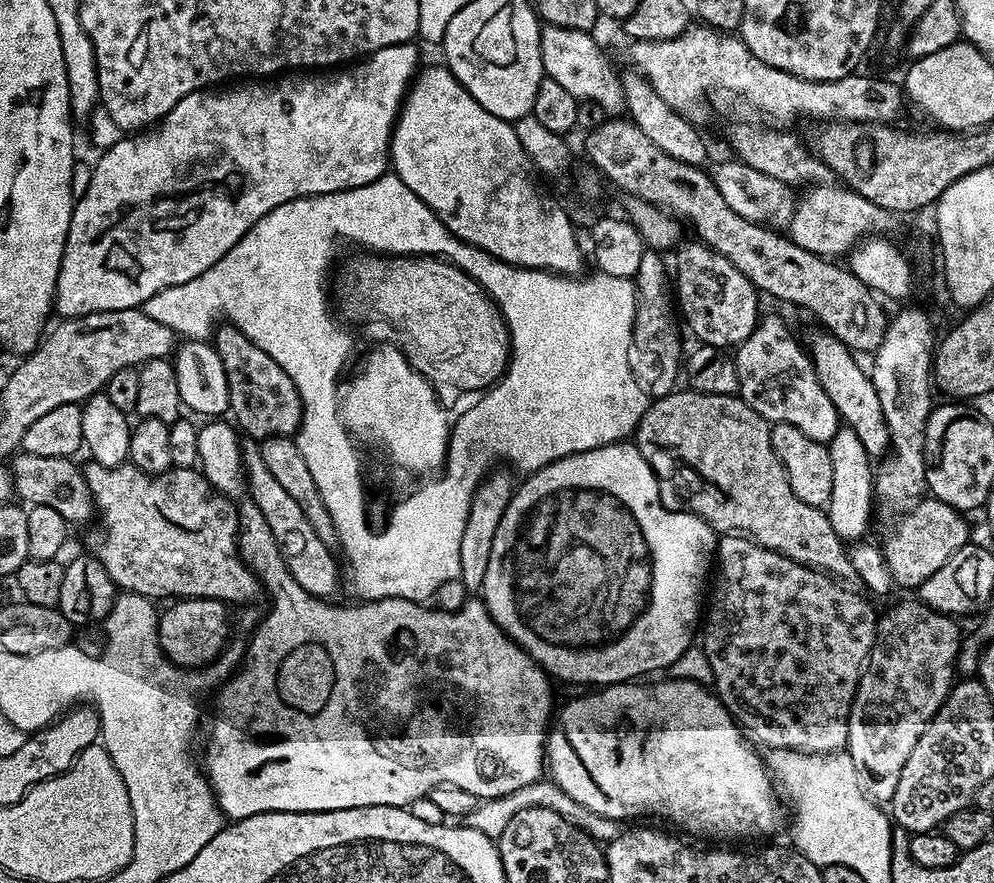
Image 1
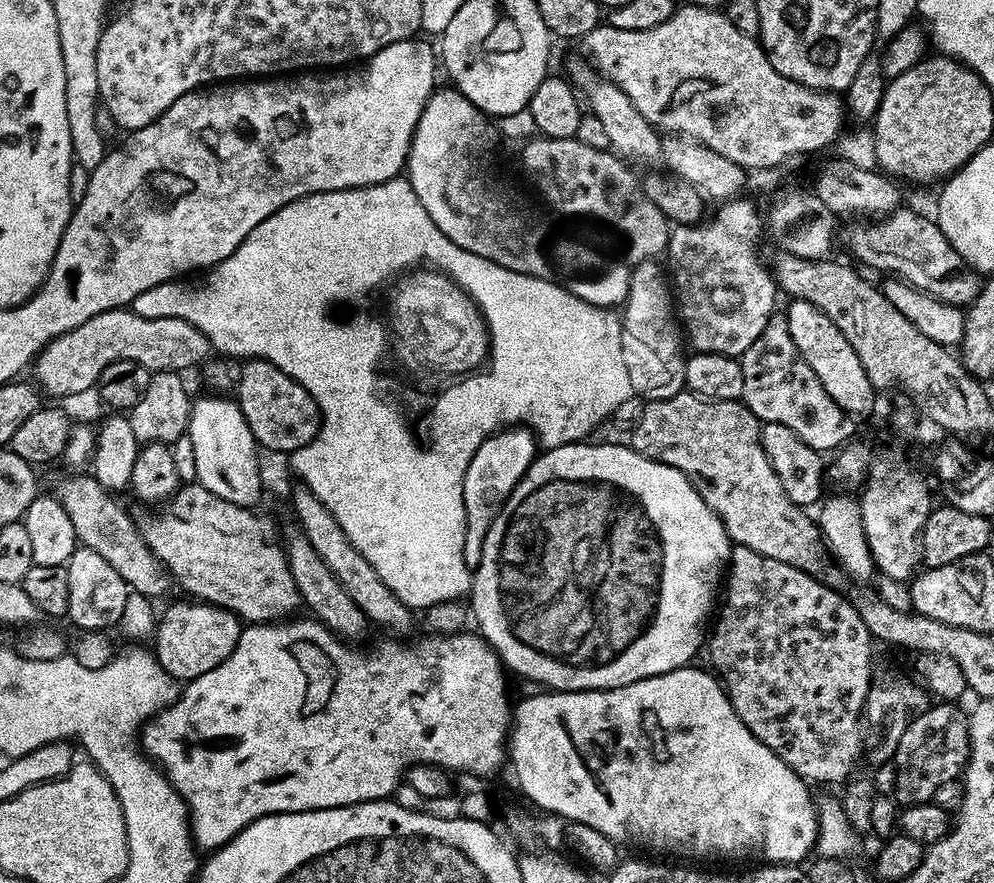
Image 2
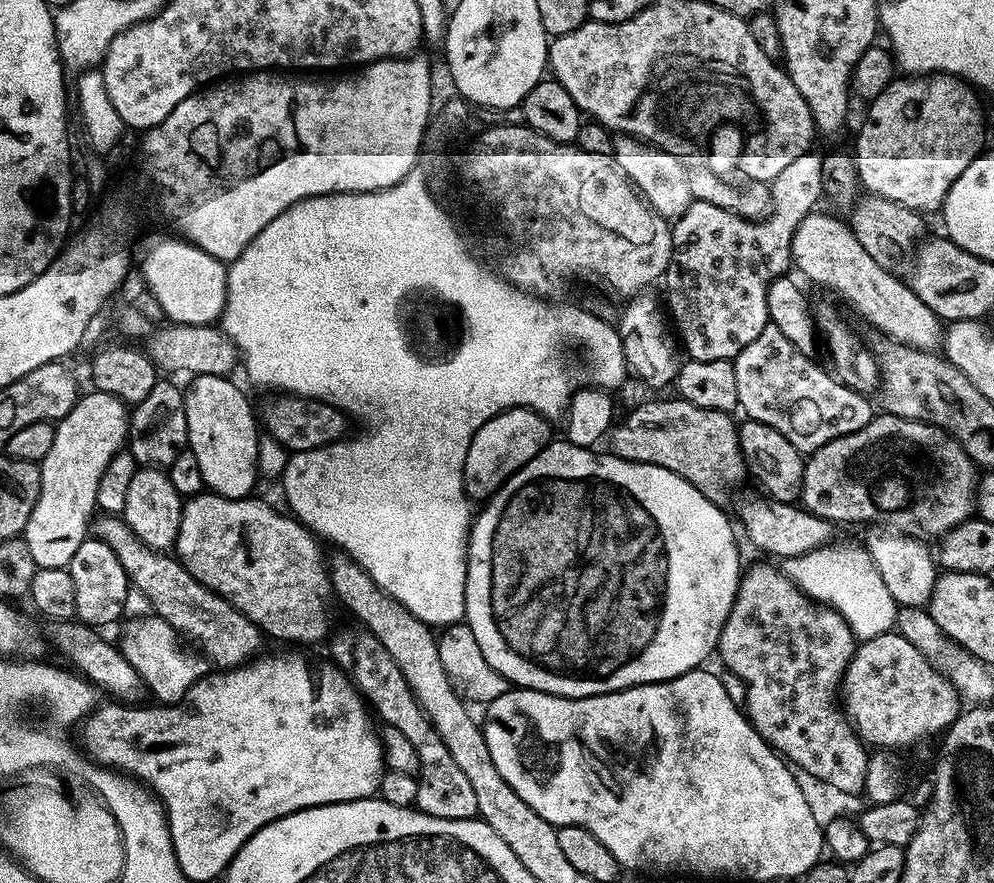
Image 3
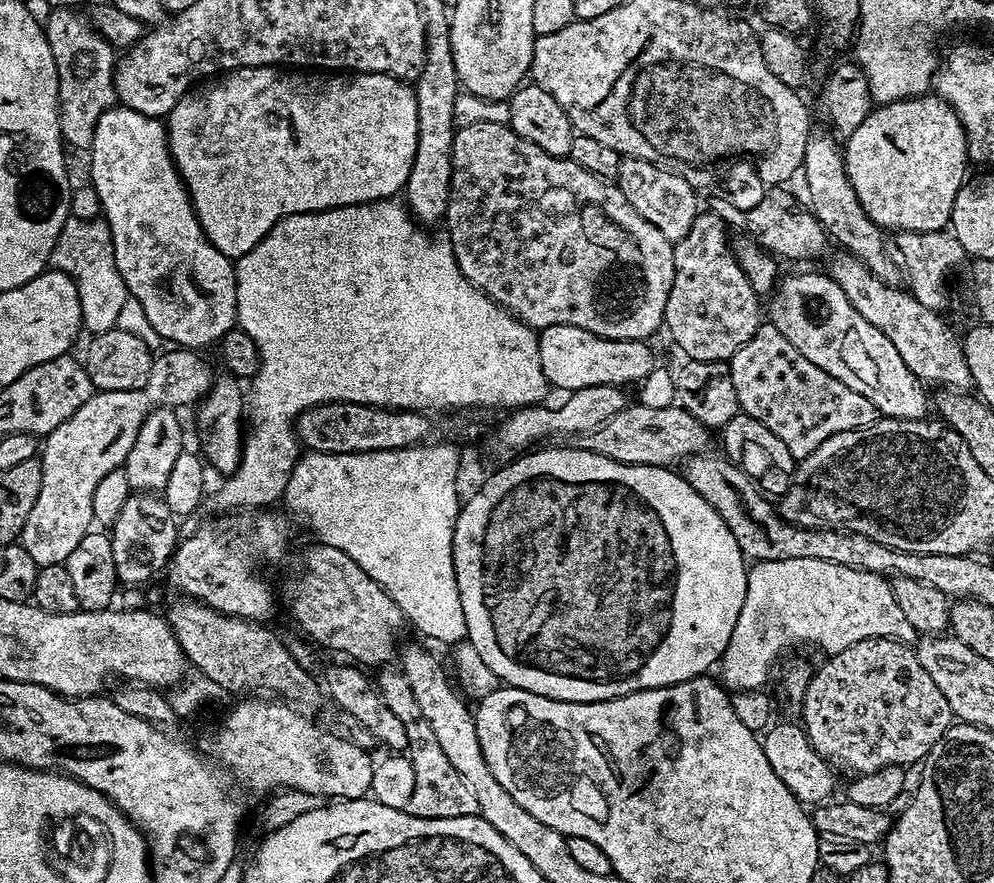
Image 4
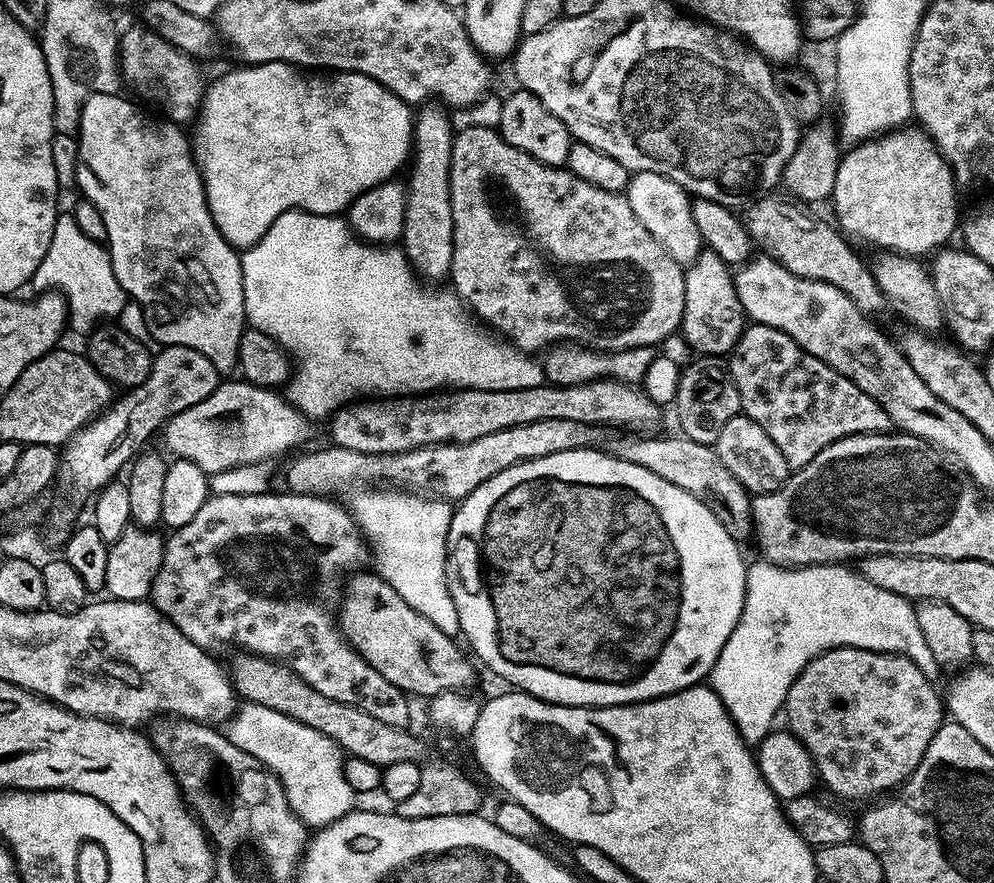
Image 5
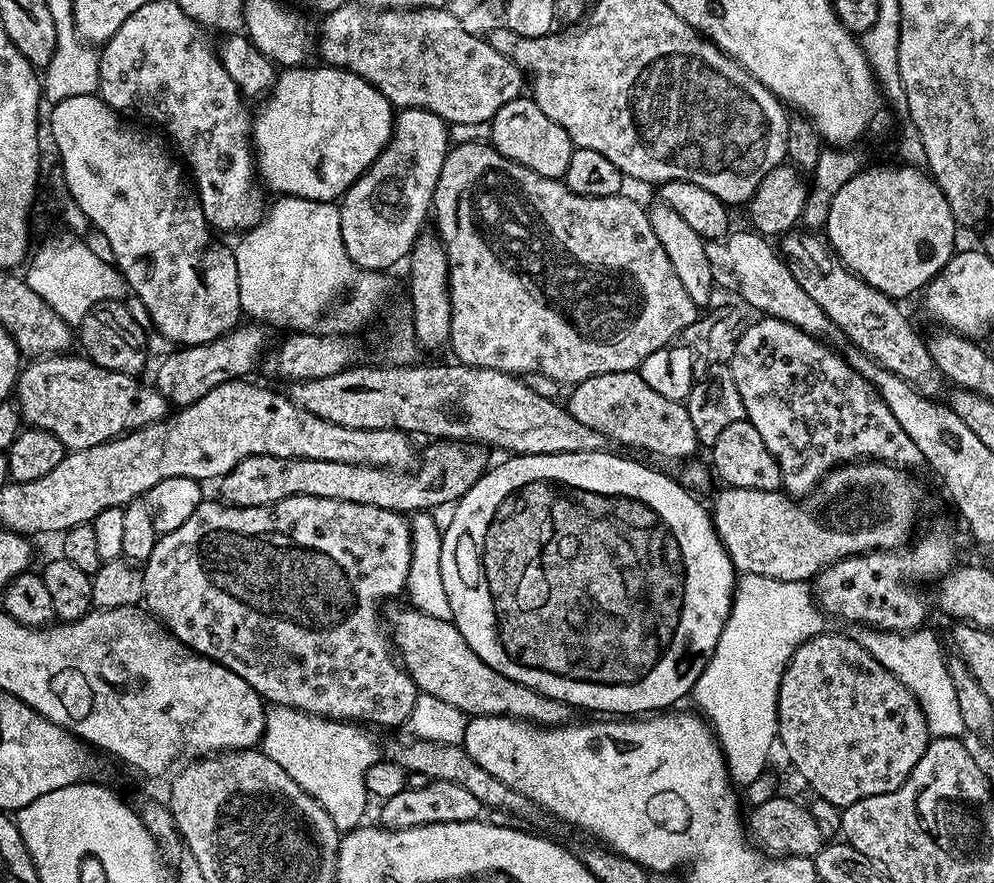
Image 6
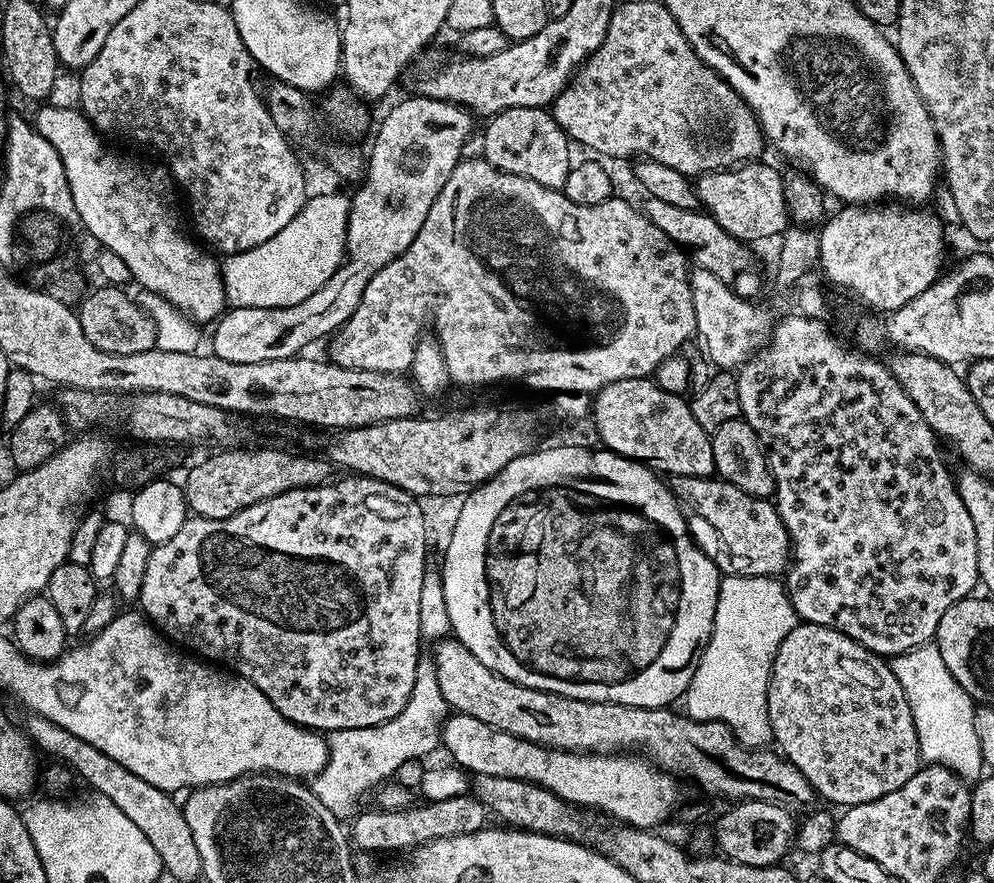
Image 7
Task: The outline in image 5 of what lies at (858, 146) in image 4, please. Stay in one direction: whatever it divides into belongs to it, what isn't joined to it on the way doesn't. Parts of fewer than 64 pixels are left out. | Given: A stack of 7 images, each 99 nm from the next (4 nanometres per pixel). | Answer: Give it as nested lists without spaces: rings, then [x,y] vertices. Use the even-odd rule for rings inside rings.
[[[901,126],[883,136],[849,147],[841,155],[830,205],[836,211],[835,223],[845,237],[861,240],[864,244],[877,244],[877,249],[898,252],[901,256],[924,258],[924,255],[927,257],[945,247],[955,232],[957,235],[956,196],[958,189],[952,167],[936,143],[919,126]]]

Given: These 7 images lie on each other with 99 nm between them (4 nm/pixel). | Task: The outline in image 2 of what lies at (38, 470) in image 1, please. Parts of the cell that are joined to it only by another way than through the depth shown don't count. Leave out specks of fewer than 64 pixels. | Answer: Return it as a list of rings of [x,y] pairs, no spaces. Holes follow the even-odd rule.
[[[85,474],[70,477],[58,491],[58,499],[66,514],[70,514],[77,541],[83,547],[102,554],[102,558],[106,558],[106,562],[110,562],[110,566],[122,574],[131,591],[157,598],[156,596],[166,595],[168,587],[173,587],[172,577],[160,559],[148,549],[143,531],[132,521],[131,514],[116,501],[117,497],[103,488],[95,476]]]

